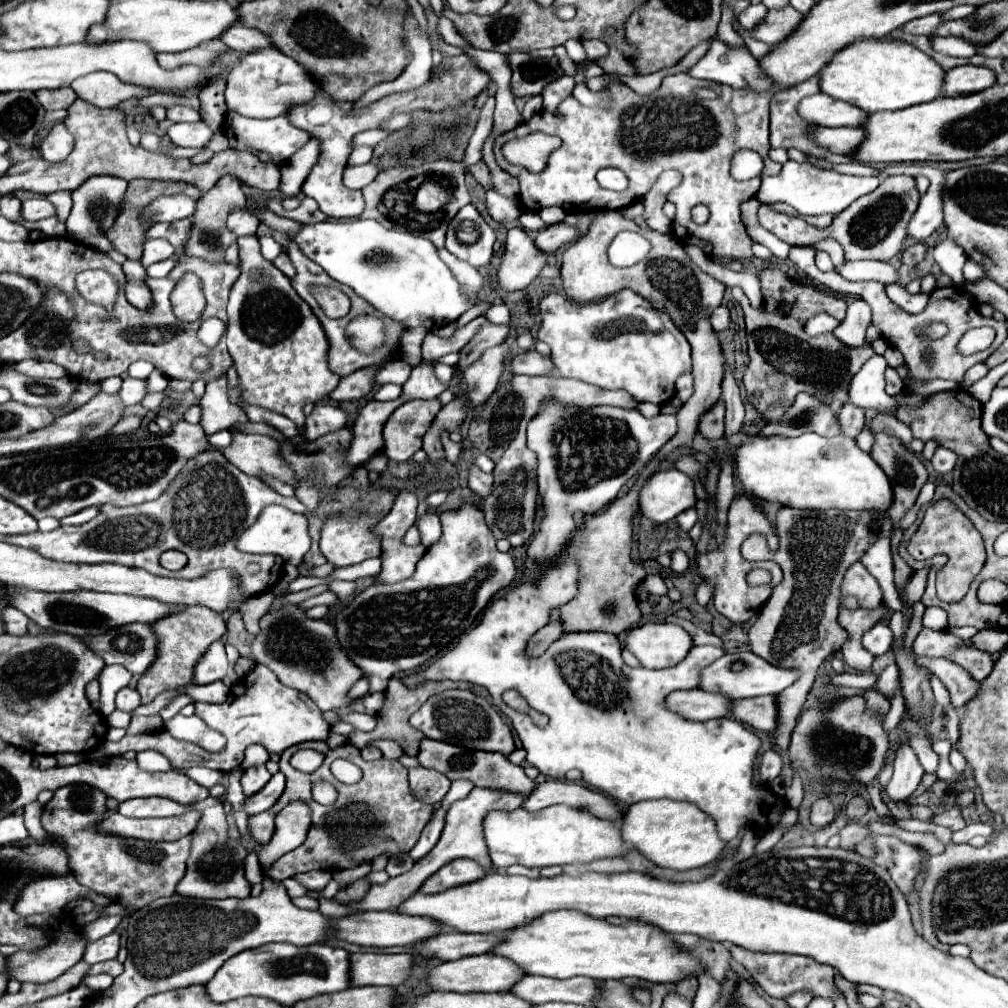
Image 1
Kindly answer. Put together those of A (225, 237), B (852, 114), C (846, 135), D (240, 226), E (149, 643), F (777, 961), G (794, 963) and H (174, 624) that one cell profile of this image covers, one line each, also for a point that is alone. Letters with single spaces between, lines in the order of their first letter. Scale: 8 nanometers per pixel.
A
B
C
D
E
F G
H

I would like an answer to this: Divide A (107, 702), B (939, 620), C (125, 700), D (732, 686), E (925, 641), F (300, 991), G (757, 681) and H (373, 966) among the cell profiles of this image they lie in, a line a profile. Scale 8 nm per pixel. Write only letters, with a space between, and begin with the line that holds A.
A
B
C
D G
E
F
H

